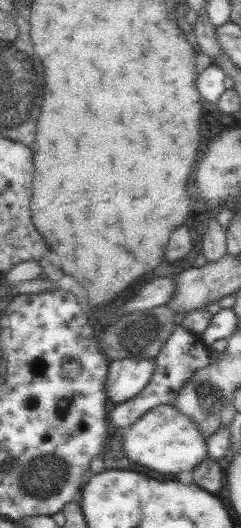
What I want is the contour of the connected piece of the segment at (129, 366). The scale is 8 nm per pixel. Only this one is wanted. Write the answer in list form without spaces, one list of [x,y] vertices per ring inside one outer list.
[[[136,358],[115,359],[108,363],[109,371],[105,394],[111,407],[135,397],[151,380],[156,369],[155,359]]]

